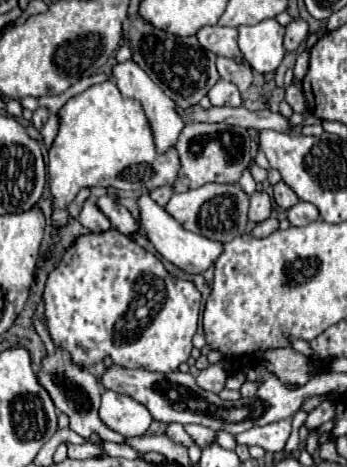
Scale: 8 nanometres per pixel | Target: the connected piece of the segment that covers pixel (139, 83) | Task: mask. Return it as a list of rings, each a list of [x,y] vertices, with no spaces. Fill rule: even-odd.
[[[127,61],[127,63],[117,63],[113,67],[113,77],[115,77],[115,83],[117,87],[121,89],[121,93],[125,97],[133,97],[137,99],[141,105],[143,105],[143,111],[147,115],[147,121],[151,125],[151,131],[153,131],[153,139],[155,139],[155,147],[159,149],[159,153],[167,153],[169,149],[173,149],[173,145],[177,143],[183,127],[185,127],[185,121],[179,117],[177,109],[175,109],[175,103],[171,101],[171,97],[167,97],[153,81],[151,77],[139,67],[135,65],[135,61]]]

